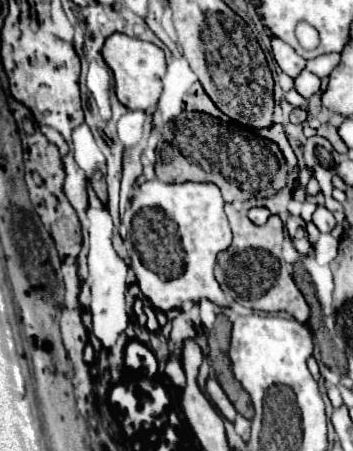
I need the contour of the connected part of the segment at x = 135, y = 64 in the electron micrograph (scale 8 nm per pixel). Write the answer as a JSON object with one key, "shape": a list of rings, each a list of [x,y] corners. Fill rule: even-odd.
{"shape":[[[113,33],[105,39],[103,59],[113,69],[117,99],[127,109],[145,111],[145,109],[157,105],[161,91],[163,91],[163,75],[165,75],[165,53],[161,47],[157,47],[155,43],[149,43],[149,41],[129,37],[125,33]]]}

